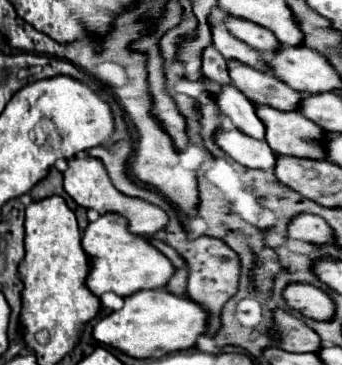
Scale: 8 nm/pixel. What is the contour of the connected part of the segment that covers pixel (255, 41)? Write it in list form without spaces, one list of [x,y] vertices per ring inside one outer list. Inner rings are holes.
[[[227,18],[225,20],[225,26],[229,28],[229,32],[243,40],[245,44],[249,44],[251,48],[259,50],[259,52],[269,52],[273,54],[275,50],[281,48],[281,42],[275,38],[273,32],[269,32],[267,28],[259,26],[259,24],[253,24],[253,22],[247,22],[247,20],[241,20],[241,18]]]

